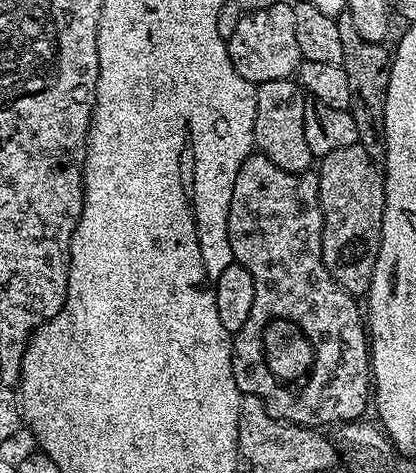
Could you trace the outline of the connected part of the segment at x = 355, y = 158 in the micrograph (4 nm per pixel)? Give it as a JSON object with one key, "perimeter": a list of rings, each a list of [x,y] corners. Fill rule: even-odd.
{"perimeter":[[[358,143],[345,149],[333,149],[333,153],[322,156],[319,176],[319,200],[323,206],[323,260],[325,269],[353,296],[366,296],[373,281],[373,269],[377,265],[377,253],[381,249],[383,236],[383,214],[385,213],[385,175],[380,164],[369,157],[369,153]]]}

